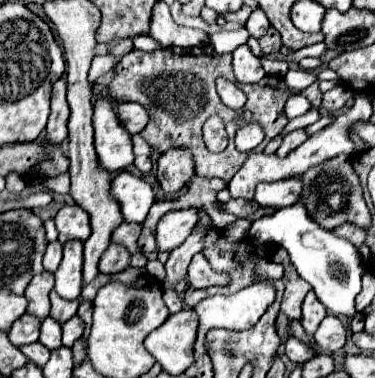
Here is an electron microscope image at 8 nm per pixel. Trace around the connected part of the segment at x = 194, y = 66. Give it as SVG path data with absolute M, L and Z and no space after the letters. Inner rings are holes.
M172 46L172 48L156 50L152 54L150 52L142 52L142 50L132 50L118 64L116 78L110 84L110 96L116 102L138 102L138 104L142 104L150 112L150 122L148 122L148 126L140 134L150 144L152 150L156 150L156 152L168 152L168 150L182 148L182 150L186 150L186 152L192 154L196 176L222 178L222 180L230 182L232 176L246 162L246 156L250 156L250 152L240 152L234 146L234 134L238 130L238 126L232 124L234 110L226 108L226 104L222 104L222 100L220 100L220 96L216 92L216 78L228 78L228 80L234 82L234 72L232 72L230 60L232 60L230 54L216 54L216 50L212 46L198 46L198 48L176 48L176 46ZM210 116L220 116L226 122L226 132L228 132L230 142L228 142L226 150L222 150L222 152L210 152L206 148L204 140L202 140L202 124Z

